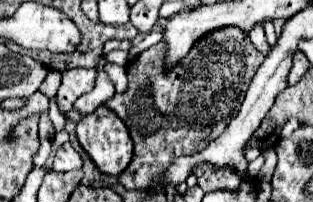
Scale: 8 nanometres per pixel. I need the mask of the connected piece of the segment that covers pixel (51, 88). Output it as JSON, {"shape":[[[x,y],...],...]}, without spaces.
{"shape":[[[48,71],[48,77],[44,79],[40,91],[42,91],[50,101],[56,101],[58,85],[60,85],[60,73],[58,73],[58,71]]]}

